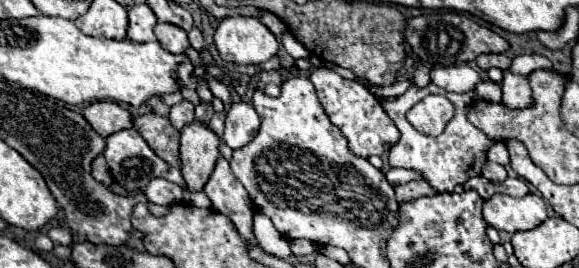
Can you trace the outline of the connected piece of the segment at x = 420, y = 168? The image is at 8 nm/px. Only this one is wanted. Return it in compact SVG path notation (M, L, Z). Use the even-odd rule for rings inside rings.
M415 84L409 86L409 90L401 96L397 96L395 100L387 100L381 102L381 106L385 108L385 112L389 114L389 118L395 122L395 126L401 132L401 138L397 140L397 144L391 148L389 152L389 164L393 168L411 168L423 174L423 178L437 190L437 192L453 192L453 188L457 184L465 184L467 178L481 174L481 166L487 160L485 152L487 148L493 144L493 140L489 140L481 130L477 130L465 116L465 106L469 102L477 100L475 92L467 92L467 94L453 94L453 92L445 92L443 88L437 88L435 84L429 84L427 88L417 88ZM429 94L439 94L445 96L447 100L453 102L455 106L455 114L453 118L447 122L445 130L439 136L427 136L417 132L411 122L405 118L405 114L425 96Z

